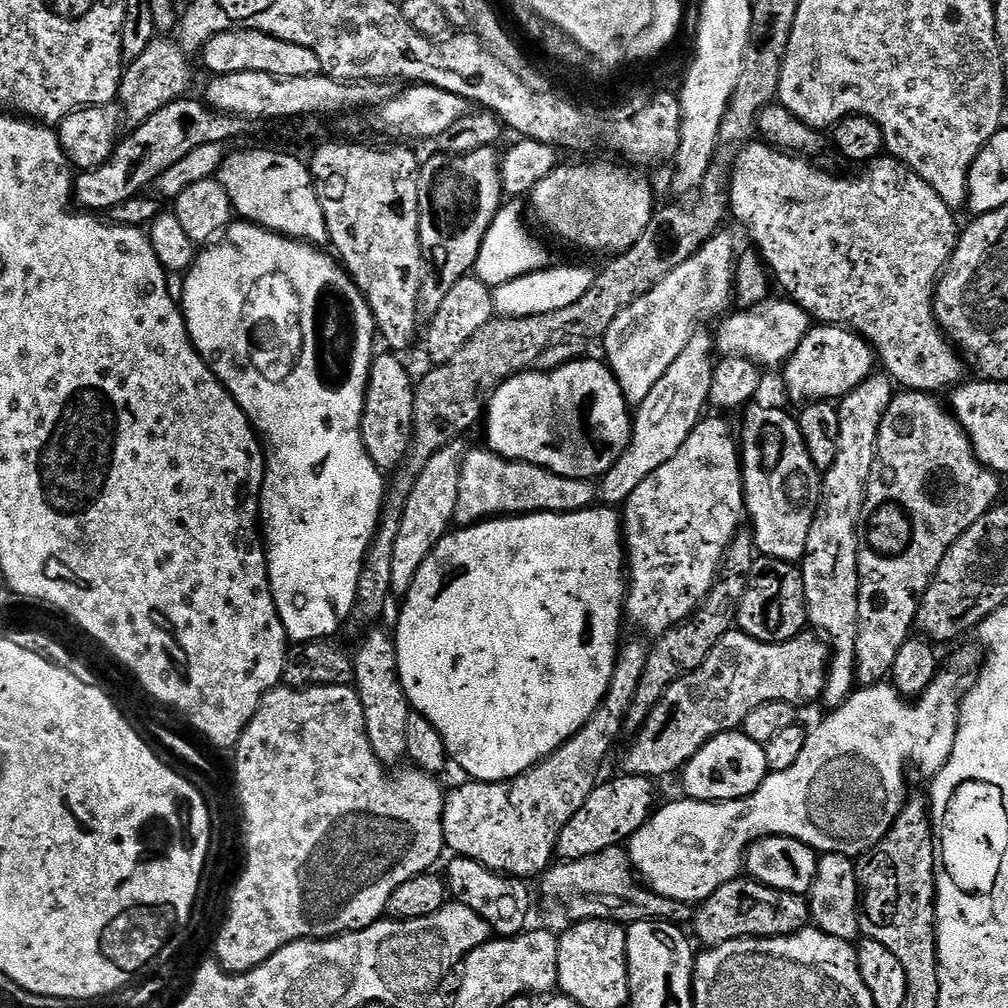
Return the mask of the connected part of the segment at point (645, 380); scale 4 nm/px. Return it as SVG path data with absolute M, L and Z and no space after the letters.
M721 230L711 236L689 260L682 262L678 270L666 274L666 278L662 278L662 282L658 282L658 286L654 286L650 294L642 294L638 302L630 302L630 306L626 306L626 310L622 310L618 318L614 318L610 330L606 330L602 338L602 345L604 344L604 352L608 355L606 363L620 383L629 405L637 406L646 401L650 390L666 374L666 370L674 365L674 360L682 354L686 344L696 336L703 320L708 320L711 316L723 317L733 307L731 304L734 304L734 273L737 263L736 240L727 230Z

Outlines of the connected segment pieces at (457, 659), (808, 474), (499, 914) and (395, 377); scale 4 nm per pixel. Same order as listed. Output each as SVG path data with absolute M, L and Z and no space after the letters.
M593 506L583 508L580 512L529 512L527 516L501 516L491 520L481 520L479 524L460 526L455 530L449 531L448 535L442 537L434 546L434 550L428 555L426 562L422 562L422 566L410 586L410 590L403 597L404 609L400 612L400 621L396 624L396 632L394 631L396 653L398 654L398 674L400 675L404 692L408 695L409 704L412 705L415 711L421 712L431 722L434 728L438 730L438 734L442 734L442 742L446 742L446 750L451 763L455 767L457 764L468 775L465 777L472 780L490 782L491 784L518 778L518 774L522 774L526 770L533 768L534 765L539 764L551 752L558 750L558 746L562 746L567 742L575 732L582 730L586 726L586 722L590 722L590 718L596 713L600 703L604 701L604 695L608 692L608 687L614 674L616 653L622 644L622 639L620 640L620 619L623 621L626 616L626 545L622 535L621 517L617 513L615 516L614 513L616 512L611 507Z
M753 403L744 413L744 429L739 429L742 441L742 467L744 469L744 507L754 533L757 549L763 555L789 562L803 561L806 542L810 538L810 526L816 518L822 495L822 472L814 466L802 438L799 419L780 408L763 408Z
M456 856L448 864L446 883L455 903L474 910L497 937L511 938L519 936L529 927L528 911L532 908L532 892L528 889L529 881L515 876L506 876L502 872L495 872L482 862L474 862L465 856Z
M377 355L367 369L368 388L364 392L364 417L360 423L360 433L364 445L377 468L381 470L399 469L412 450L415 434L415 387L414 377L404 369L399 355Z

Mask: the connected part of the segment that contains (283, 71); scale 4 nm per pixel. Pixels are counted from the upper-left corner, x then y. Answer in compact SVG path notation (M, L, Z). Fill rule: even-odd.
M233 30L213 36L202 49L204 64L209 73L217 76L234 74L235 72L261 72L274 74L277 78L302 78L321 75L318 54L306 46L298 46L294 42L279 40L264 32L251 30Z

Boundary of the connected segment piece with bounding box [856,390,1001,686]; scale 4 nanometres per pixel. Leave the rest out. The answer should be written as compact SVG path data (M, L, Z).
M900 390L893 395L890 406L880 423L878 442L876 443L876 465L868 479L868 493L864 496L864 509L860 515L860 557L858 558L858 574L860 575L860 589L858 590L858 642L856 643L856 679L861 685L882 684L891 677L894 658L898 658L898 650L907 642L914 632L916 615L920 609L920 599L932 585L934 574L950 546L963 534L978 518L991 512L996 500L1000 496L1001 477L992 469L986 467L976 458L972 443L964 428L958 423L947 407L939 404L937 397L931 392L909 392Z

